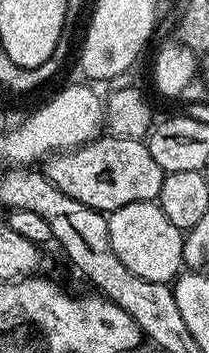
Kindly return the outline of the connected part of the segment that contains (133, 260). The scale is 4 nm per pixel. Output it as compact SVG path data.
M135 202L108 213L108 218L111 246L115 254L119 254L119 262L123 262L127 270L151 282L172 281L182 271L181 255L185 245L183 232L171 222L167 222L167 214L163 214L160 204Z

